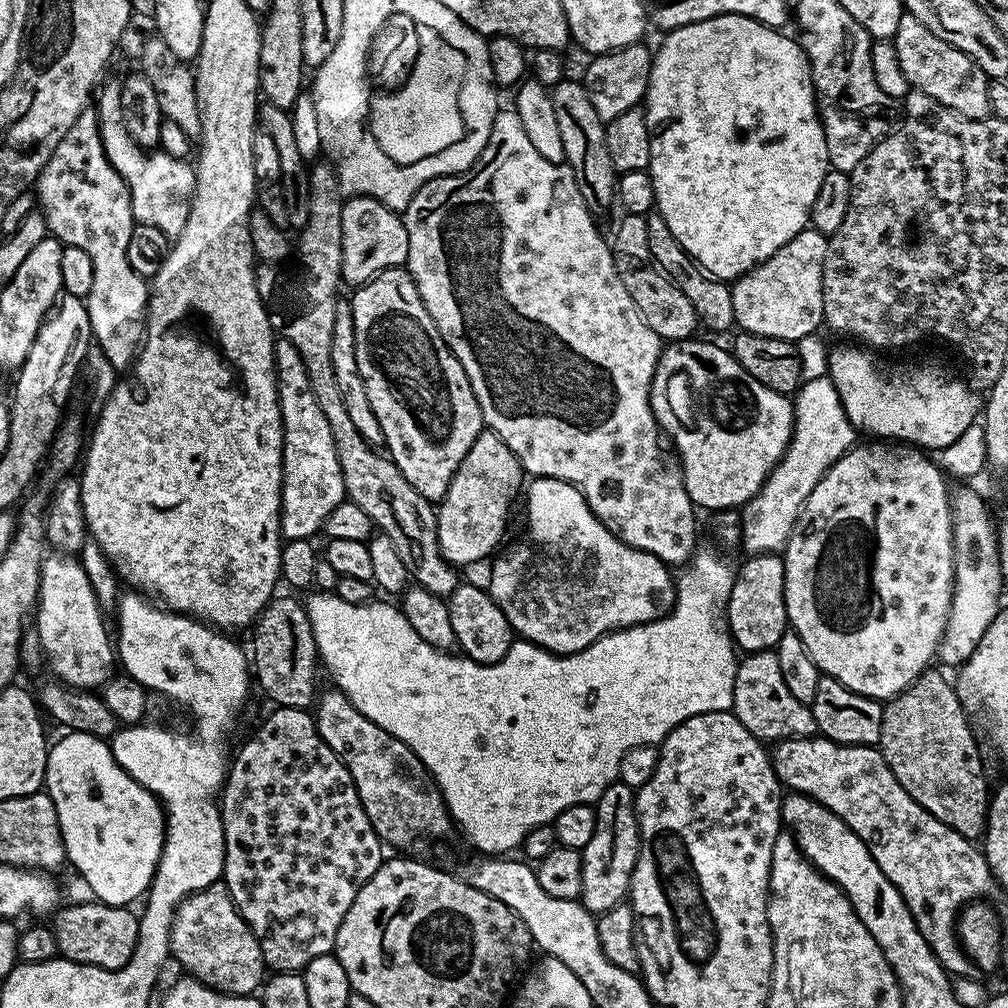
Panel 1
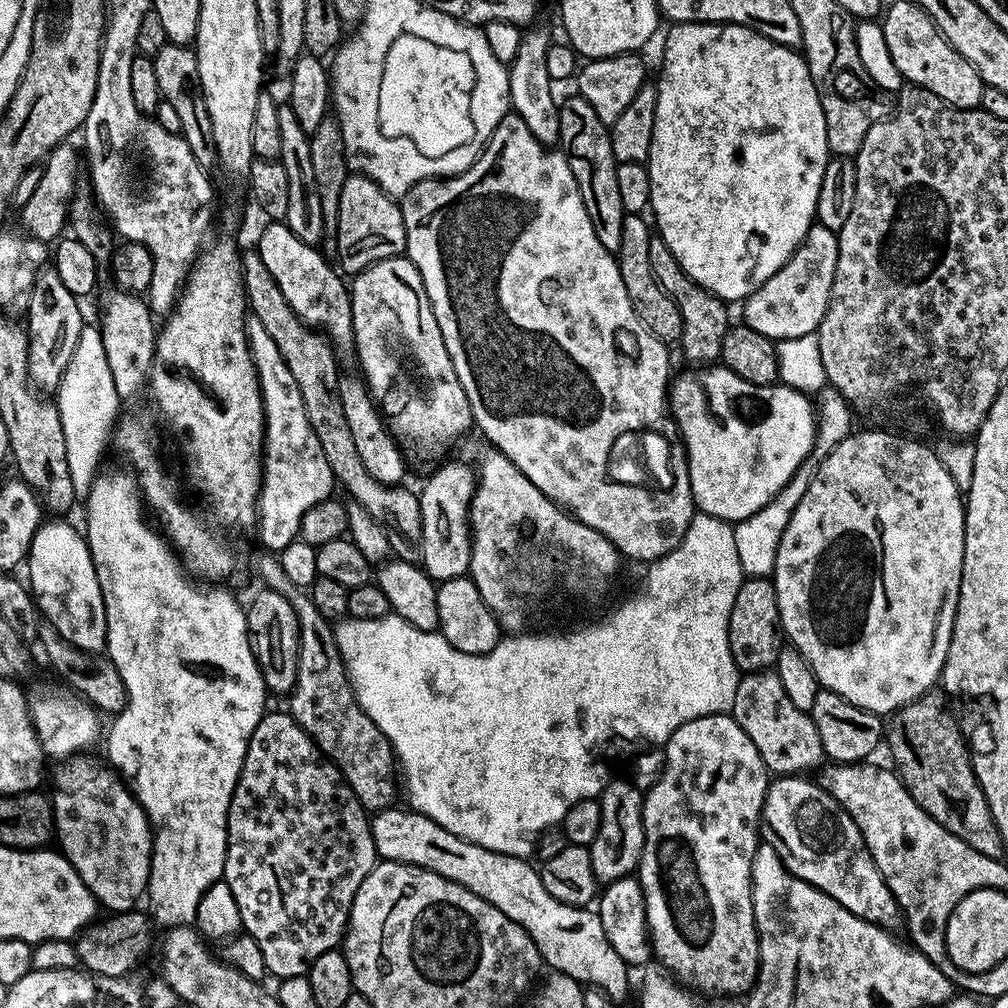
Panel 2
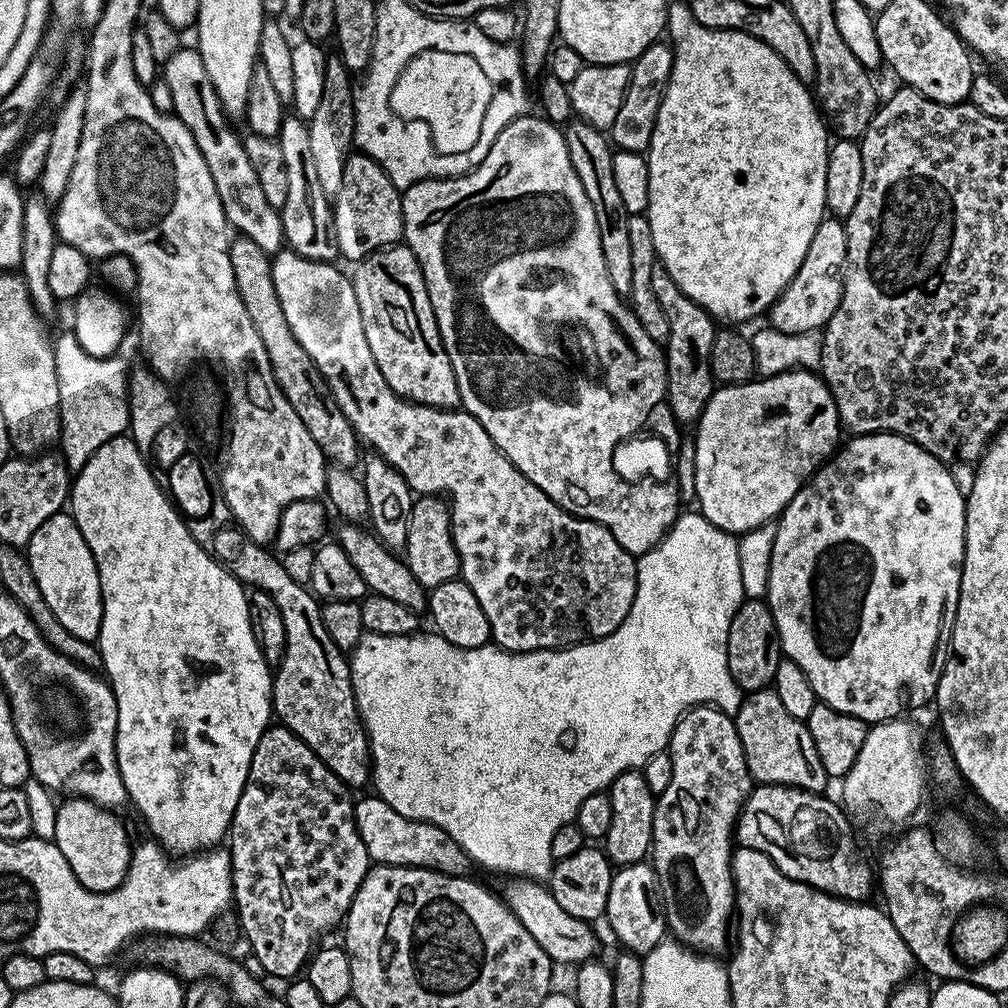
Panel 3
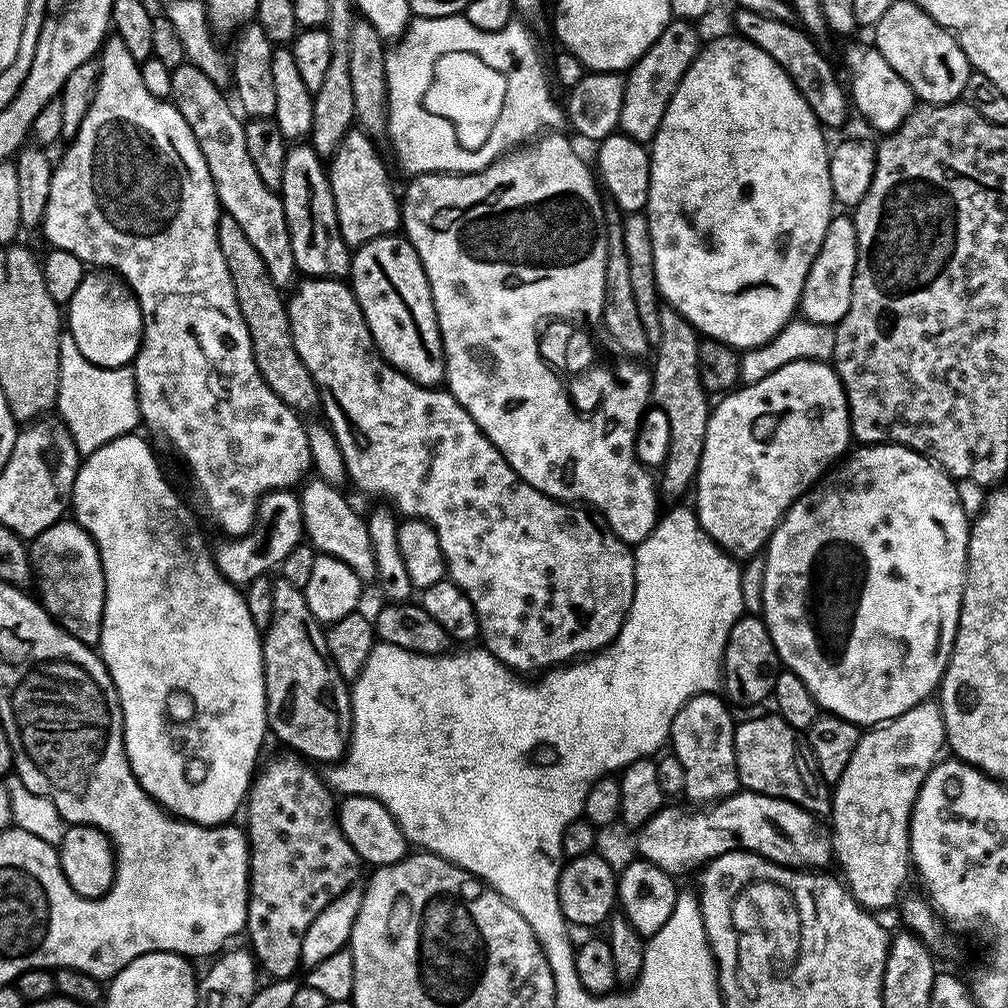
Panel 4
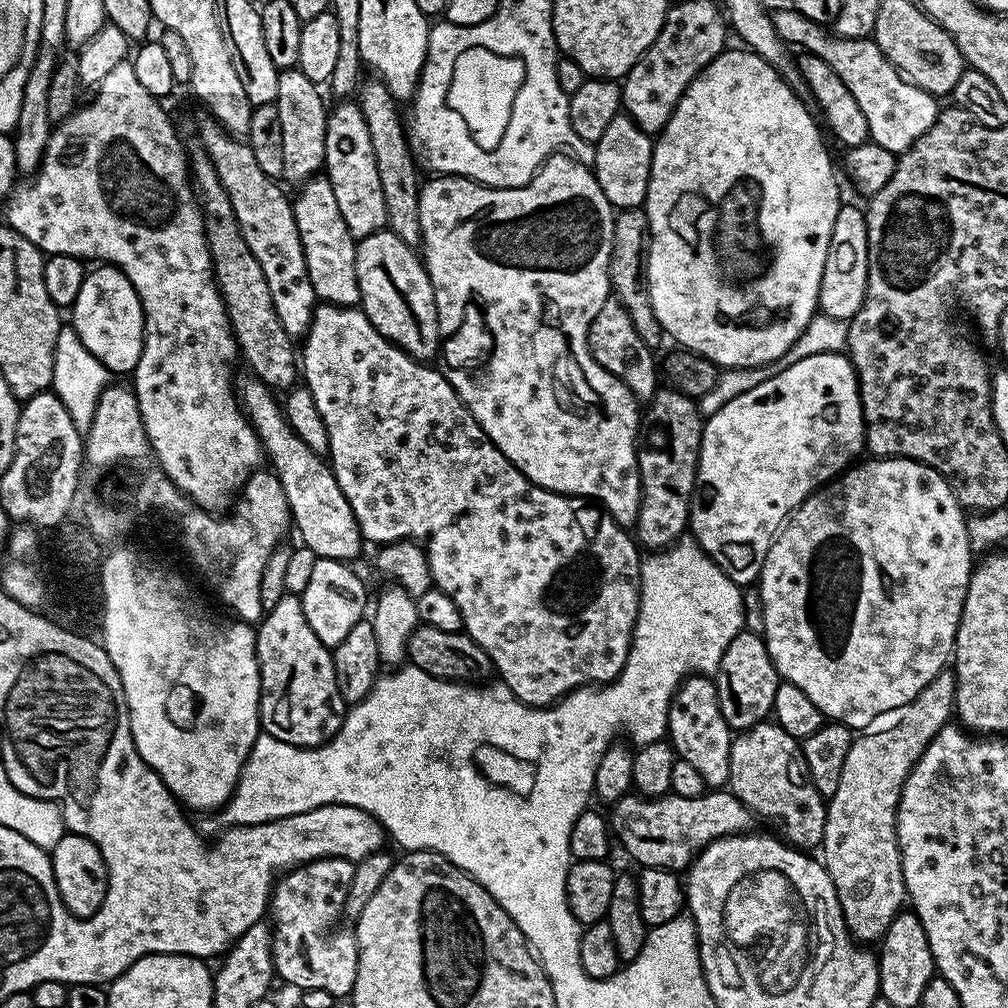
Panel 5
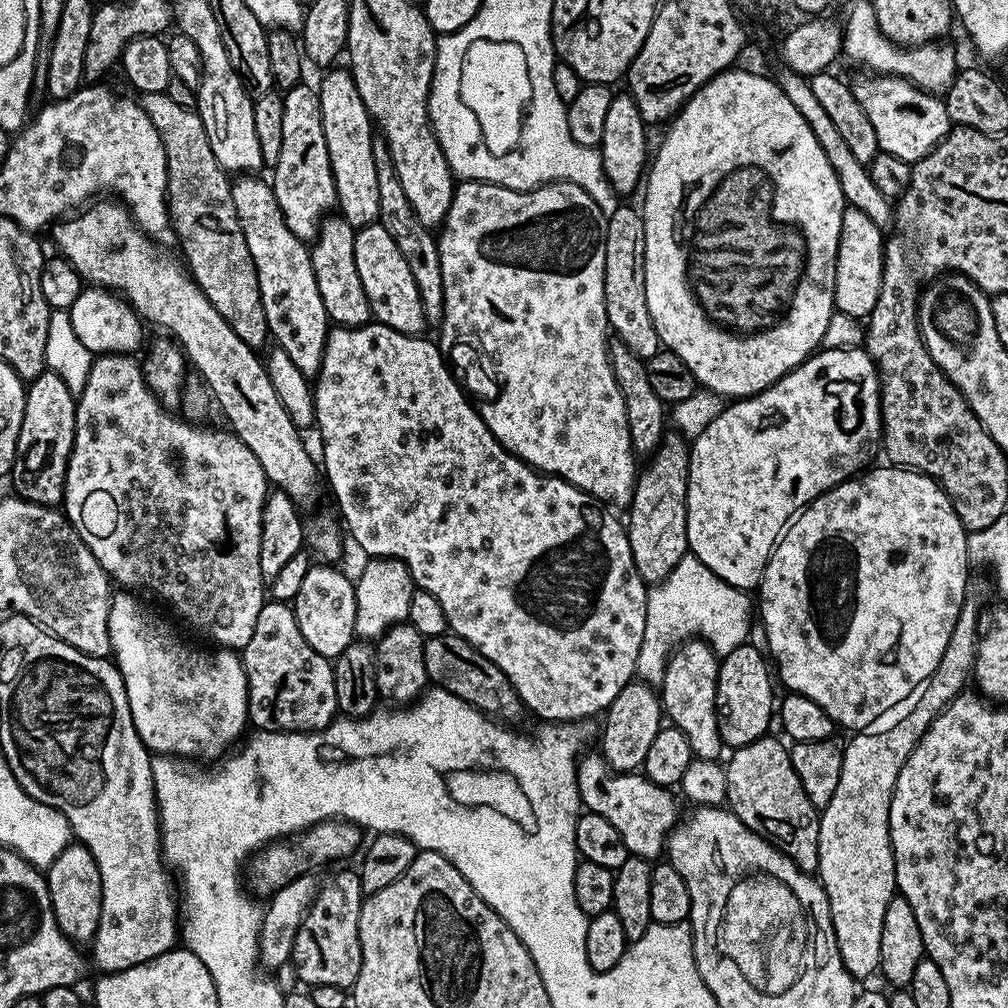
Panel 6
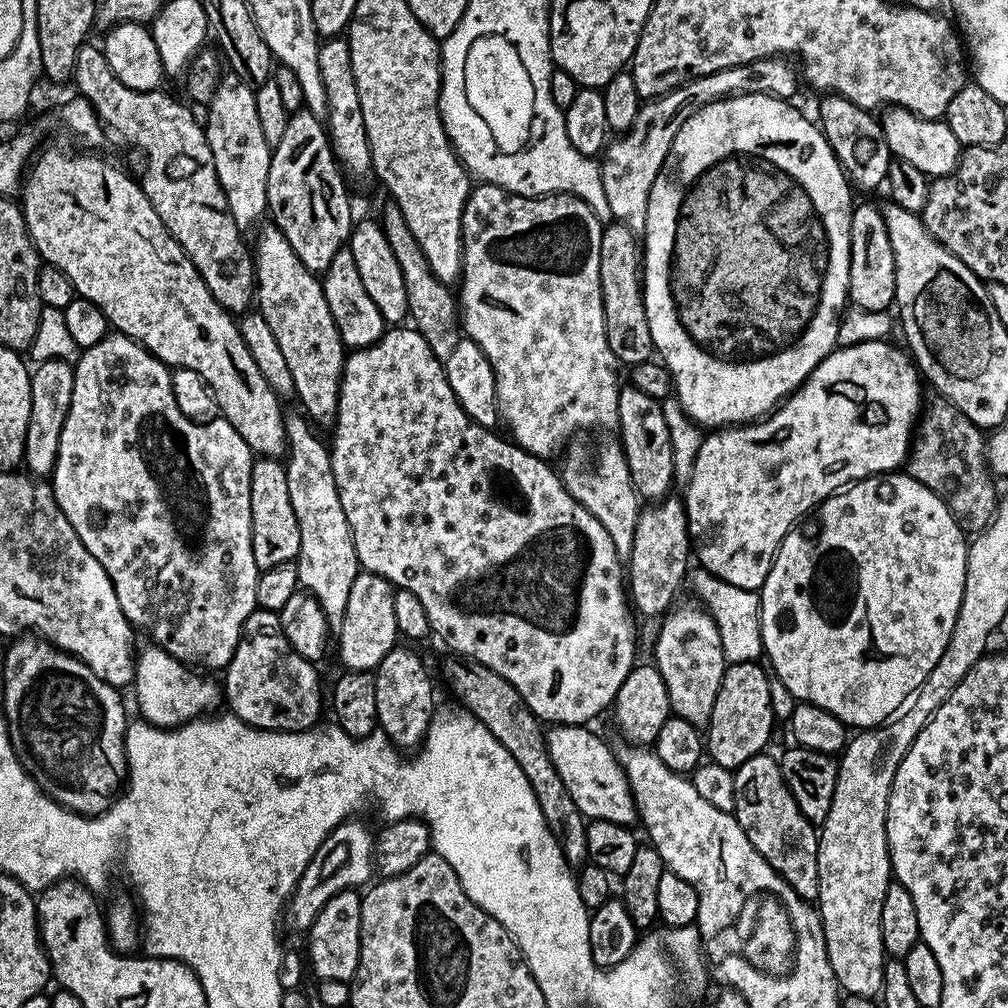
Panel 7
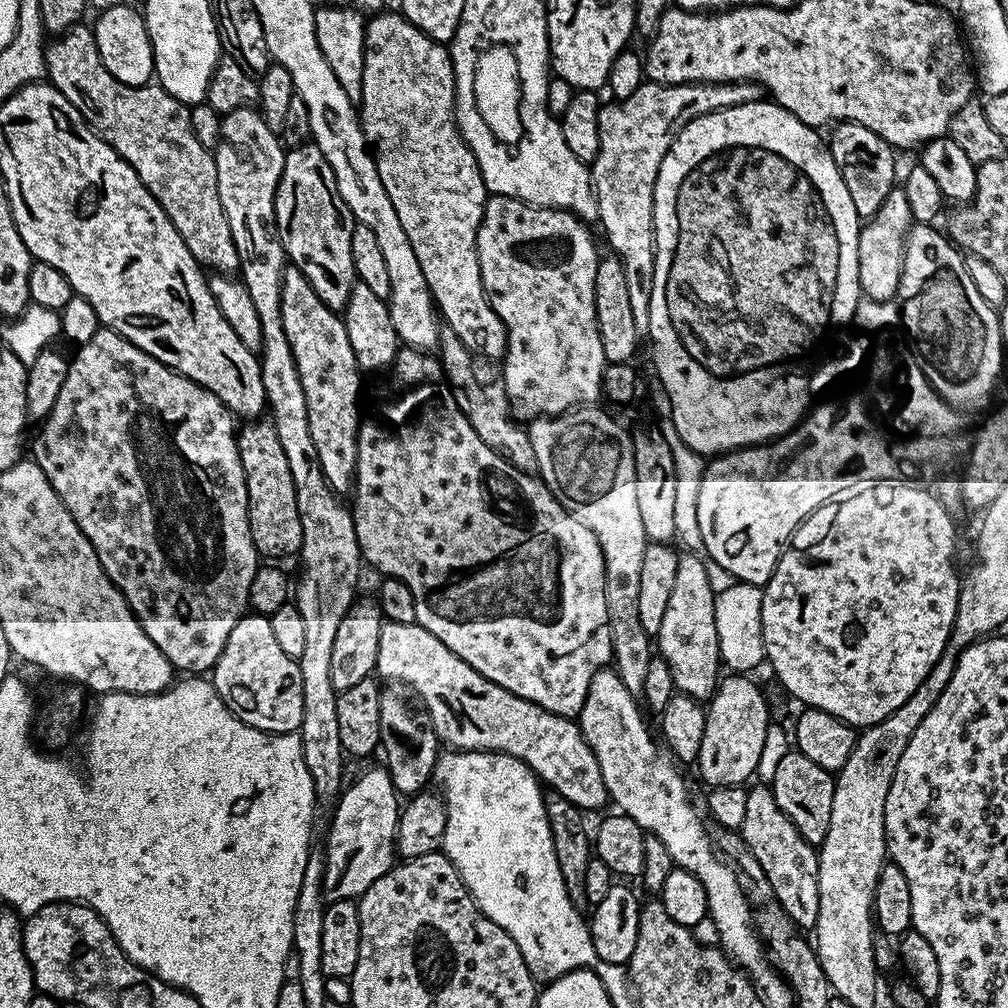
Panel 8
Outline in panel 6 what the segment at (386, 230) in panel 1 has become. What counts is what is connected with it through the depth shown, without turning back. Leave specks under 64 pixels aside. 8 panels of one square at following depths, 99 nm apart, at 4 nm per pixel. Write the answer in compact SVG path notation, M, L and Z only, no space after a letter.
M332 66L323 73L318 83L322 130L326 134L326 150L330 154L330 166L334 174L336 202L339 215L354 229L377 223L378 214L378 170L374 166L374 121L368 115L358 94L351 71L344 66Z

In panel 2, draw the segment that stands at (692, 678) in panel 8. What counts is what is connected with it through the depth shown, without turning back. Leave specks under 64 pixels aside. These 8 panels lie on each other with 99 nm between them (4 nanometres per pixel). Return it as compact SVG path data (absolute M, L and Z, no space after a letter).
M731 714L699 716L678 726L678 730L670 734L663 749L662 778L658 778L658 782L654 782L652 789L644 793L644 849L638 869L638 879L646 898L648 938L652 941L652 954L657 961L660 959L659 967L665 973L675 977L683 987L695 990L708 998L740 998L752 991L760 969L760 935L756 933L754 902L752 901L752 863L756 848L762 843L760 815L764 809L770 773L768 767L762 762L762 754L758 754L758 746L754 746L754 742L746 738L746 730L738 726L738 722Z

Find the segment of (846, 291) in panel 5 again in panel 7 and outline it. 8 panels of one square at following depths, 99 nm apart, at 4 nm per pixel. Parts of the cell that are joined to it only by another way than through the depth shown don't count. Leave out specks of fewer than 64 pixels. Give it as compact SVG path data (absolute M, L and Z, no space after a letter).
M857 203L850 218L850 282L848 298L855 307L862 310L878 310L888 312L896 298L896 267L894 266L894 250L890 250L890 238L886 234L886 222L883 211L872 204Z

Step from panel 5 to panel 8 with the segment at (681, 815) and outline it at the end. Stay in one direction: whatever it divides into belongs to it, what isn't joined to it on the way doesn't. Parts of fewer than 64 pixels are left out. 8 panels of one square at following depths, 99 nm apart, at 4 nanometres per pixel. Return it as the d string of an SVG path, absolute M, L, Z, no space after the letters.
M393 620L385 622L378 638L375 675L381 681L397 680L412 688L413 694L420 699L419 707L423 715L436 732L436 739L441 745L457 752L505 752L507 756L518 758L533 772L541 785L549 784L547 787L551 791L562 794L562 798L581 810L600 808L604 803L609 803L610 797L606 782L602 780L602 770L598 767L598 758L594 758L594 750L584 740L575 719L547 712L542 706L518 698L510 694L510 690L490 682L485 676L478 674L478 670L462 662L462 658L458 658L454 650L438 642L438 638L434 638L434 634L430 634L430 630L426 630L421 624L403 624Z

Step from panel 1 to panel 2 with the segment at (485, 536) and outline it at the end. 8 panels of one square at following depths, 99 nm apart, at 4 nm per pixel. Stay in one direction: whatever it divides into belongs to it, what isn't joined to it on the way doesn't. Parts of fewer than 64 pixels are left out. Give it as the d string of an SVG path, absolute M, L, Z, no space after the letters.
M444 464L428 481L424 484L424 489L419 489L418 495L420 498L420 509L422 510L422 538L420 539L420 556L422 557L422 567L433 580L437 582L443 582L450 578L458 578L459 576L465 575L468 572L468 563L472 557L472 526L470 523L470 513L472 510L472 496L476 492L478 487L478 476L468 464Z

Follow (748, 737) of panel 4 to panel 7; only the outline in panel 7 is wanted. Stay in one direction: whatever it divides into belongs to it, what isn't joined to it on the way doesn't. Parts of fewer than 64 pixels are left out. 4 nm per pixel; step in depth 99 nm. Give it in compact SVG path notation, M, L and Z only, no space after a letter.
M761 754L746 758L742 766L732 773L734 778L735 818L746 830L746 838L754 842L754 850L770 862L770 866L787 882L790 887L809 902L819 901L820 883L818 882L818 846L820 837L817 825L811 824L798 810L794 794L782 778L779 759L775 755Z

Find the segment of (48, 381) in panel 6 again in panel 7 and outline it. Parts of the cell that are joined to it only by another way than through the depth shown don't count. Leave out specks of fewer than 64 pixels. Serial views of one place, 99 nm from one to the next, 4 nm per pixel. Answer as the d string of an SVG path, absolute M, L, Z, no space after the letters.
M42 360L35 367L30 372L30 422L26 426L22 464L31 475L48 478L51 477L54 462L58 458L62 422L66 422L66 414L70 410L70 394L74 390L73 365L67 360Z

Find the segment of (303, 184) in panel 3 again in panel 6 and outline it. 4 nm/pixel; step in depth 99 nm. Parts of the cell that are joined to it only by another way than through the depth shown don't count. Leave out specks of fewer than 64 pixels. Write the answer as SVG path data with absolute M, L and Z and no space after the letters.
M332 214L325 219L320 226L320 232L316 235L311 245L312 265L314 266L314 282L318 282L318 294L322 294L322 306L326 306L326 314L333 325L341 328L357 328L369 323L373 319L372 307L366 298L366 290L362 290L362 278L358 278L358 266L354 258L354 238L357 229L349 226L344 217Z

